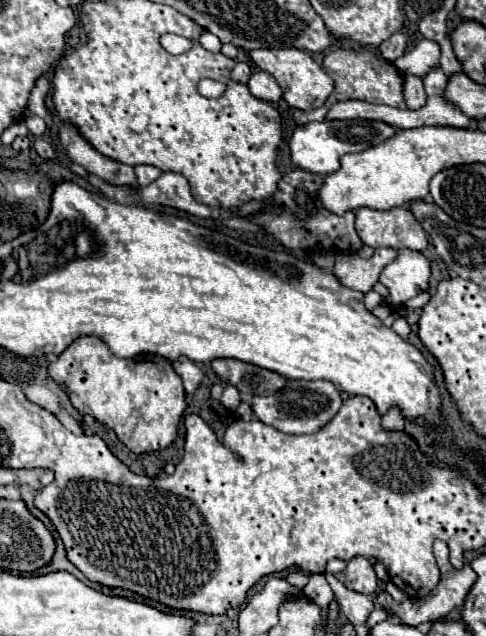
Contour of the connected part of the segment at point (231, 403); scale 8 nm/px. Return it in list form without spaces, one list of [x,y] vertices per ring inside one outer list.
[[[226,384],[226,388],[224,388],[224,394],[222,394],[220,402],[222,402],[222,404],[228,408],[228,410],[236,410],[236,408],[238,408],[238,404],[240,404],[240,396],[238,396],[238,390],[236,390],[234,386]]]

